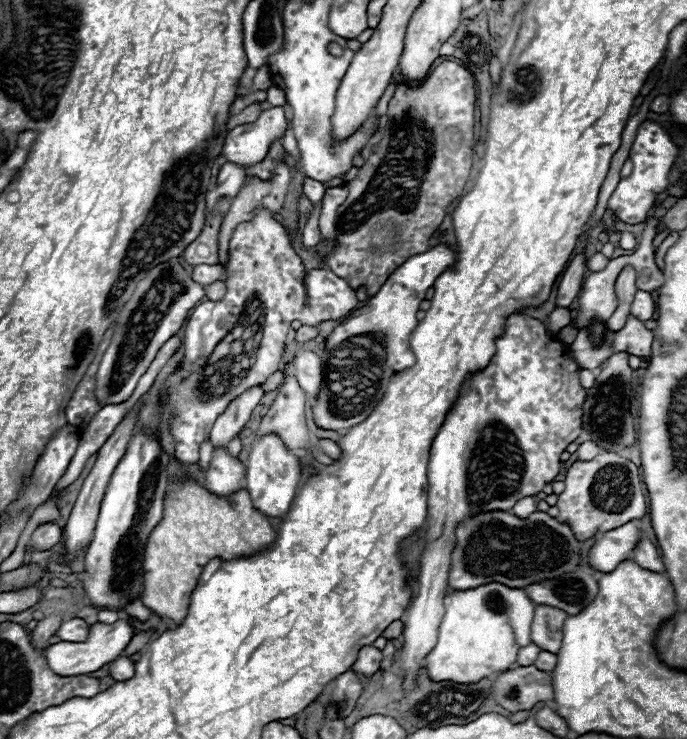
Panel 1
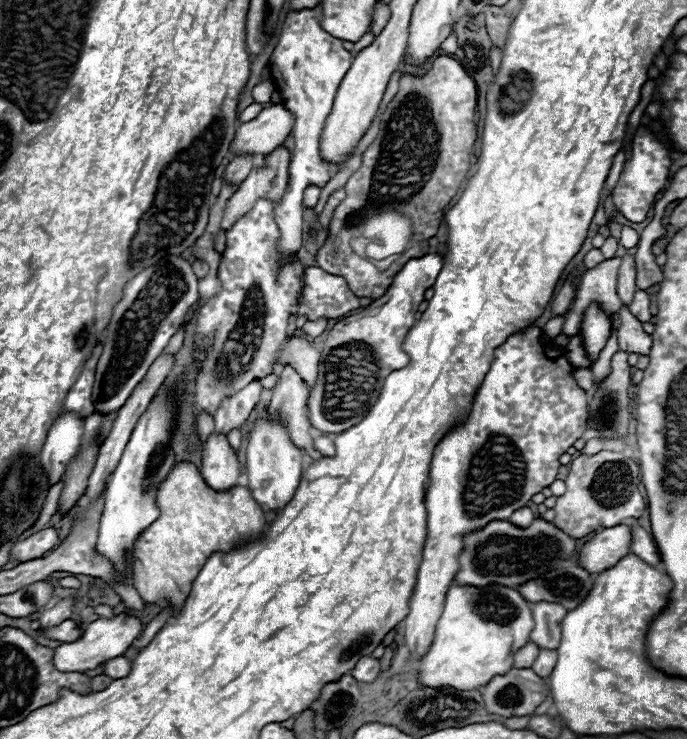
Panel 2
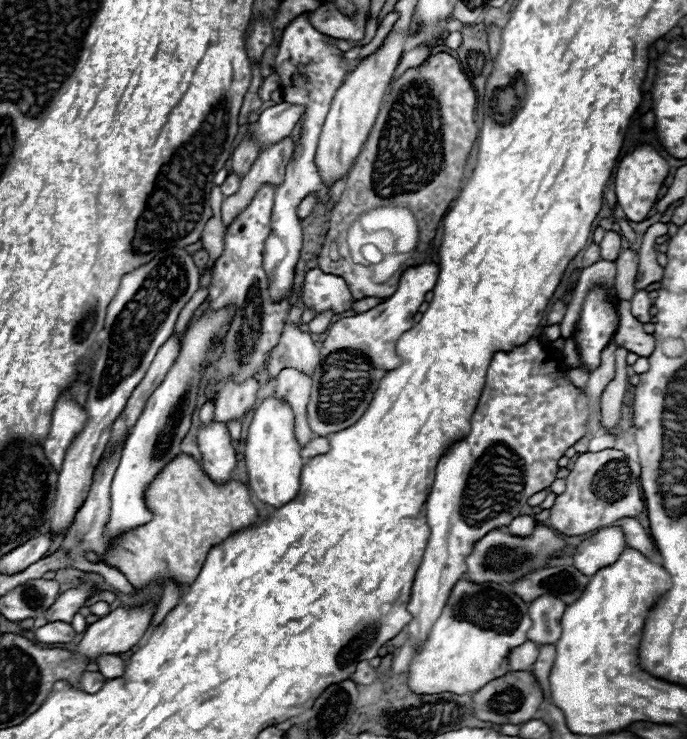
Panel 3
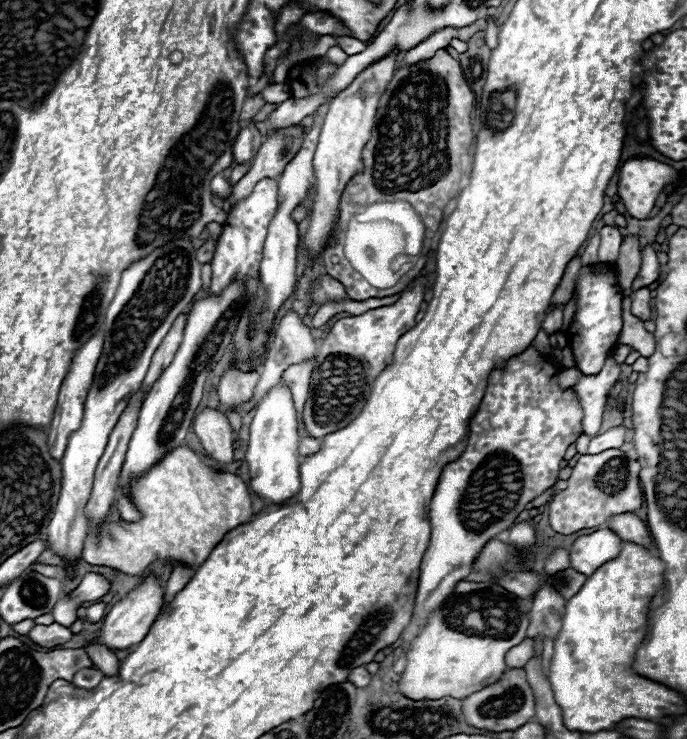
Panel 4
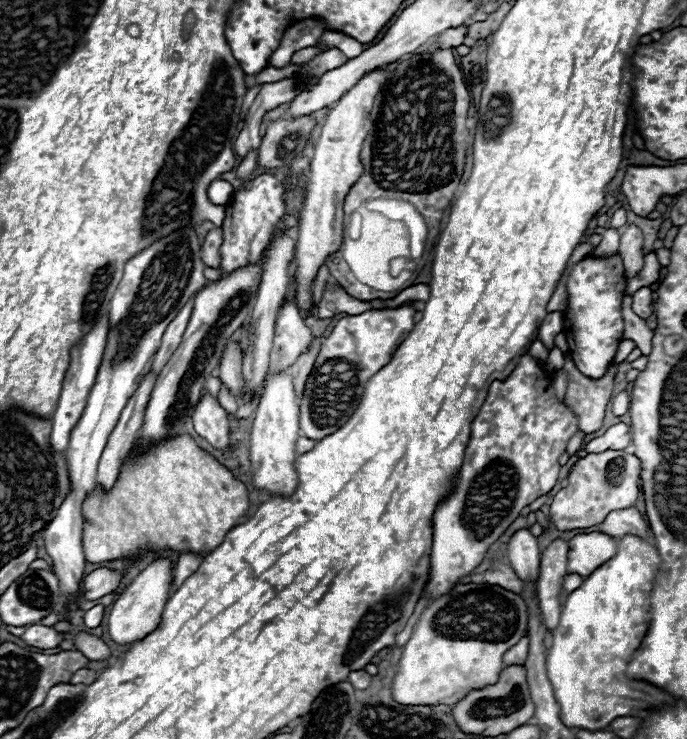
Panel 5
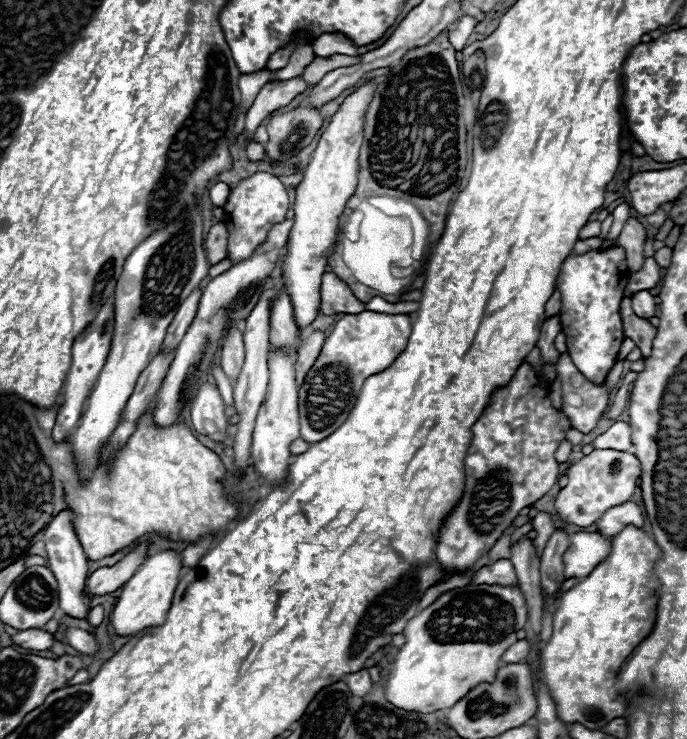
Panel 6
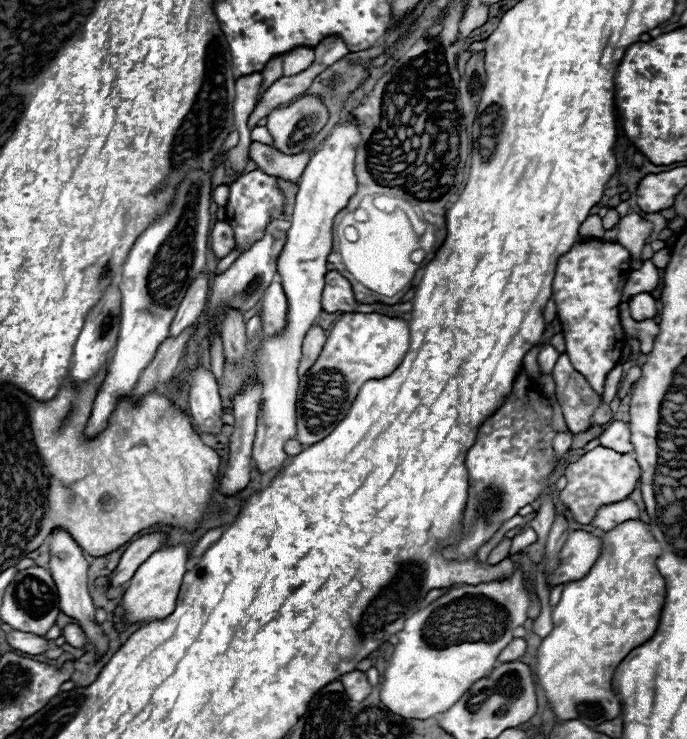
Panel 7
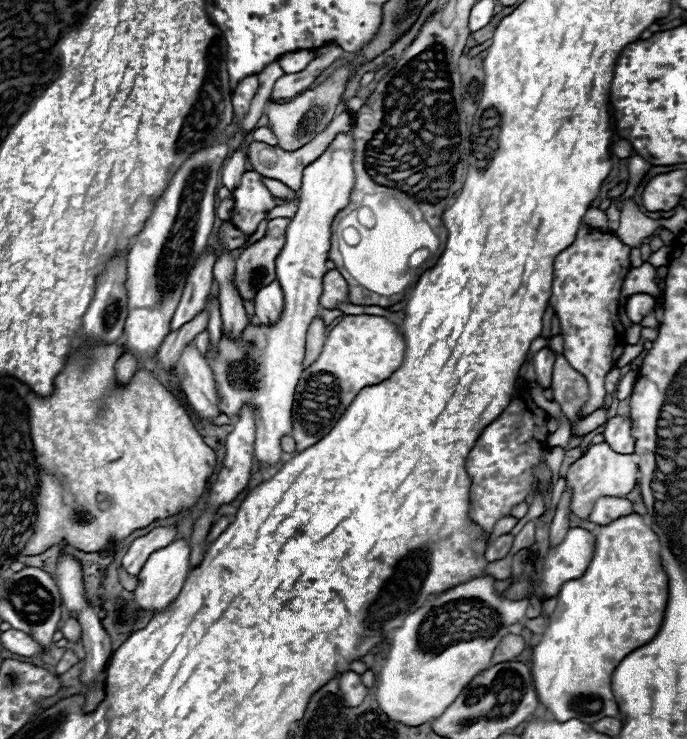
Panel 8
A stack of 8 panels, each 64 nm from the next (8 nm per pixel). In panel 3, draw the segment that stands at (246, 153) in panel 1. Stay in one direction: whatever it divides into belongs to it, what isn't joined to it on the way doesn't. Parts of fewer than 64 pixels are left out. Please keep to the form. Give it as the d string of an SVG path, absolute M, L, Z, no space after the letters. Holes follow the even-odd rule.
M280 102L268 110L264 110L256 124L250 124L248 130L256 134L256 140L260 140L262 148L268 144L276 144L276 140L282 140L292 132L296 122L300 122L302 114L306 112L304 106L294 106L288 102Z

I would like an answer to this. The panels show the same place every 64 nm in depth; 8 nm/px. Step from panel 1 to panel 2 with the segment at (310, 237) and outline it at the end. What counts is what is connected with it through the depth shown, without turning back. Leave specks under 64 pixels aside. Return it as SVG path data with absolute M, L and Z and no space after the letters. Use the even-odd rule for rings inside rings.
M343 169L341 172L339 172L337 175L335 175L322 189L320 199L316 205L317 214L320 214L322 210L324 209L324 206L327 202L327 198L336 190L343 189L348 178L351 176L348 169Z

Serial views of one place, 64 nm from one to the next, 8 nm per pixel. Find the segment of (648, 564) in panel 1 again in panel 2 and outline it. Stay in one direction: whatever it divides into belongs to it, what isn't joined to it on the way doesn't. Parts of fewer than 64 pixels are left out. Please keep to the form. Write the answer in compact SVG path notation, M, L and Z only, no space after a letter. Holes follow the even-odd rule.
M632 524L630 530L632 530L630 550L636 552L644 562L648 562L652 566L660 566L660 554L658 554L658 548L656 548L652 536L644 528L640 528L636 524Z

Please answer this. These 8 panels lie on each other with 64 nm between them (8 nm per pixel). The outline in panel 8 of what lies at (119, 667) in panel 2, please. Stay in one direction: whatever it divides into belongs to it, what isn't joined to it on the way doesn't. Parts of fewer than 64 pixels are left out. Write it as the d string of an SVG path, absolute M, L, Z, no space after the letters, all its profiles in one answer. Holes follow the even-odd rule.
M70 616L70 618L60 626L60 632L64 634L66 640L72 640L72 642L74 642L74 640L78 640L80 634L82 634L82 630L80 630L80 622L78 622L76 618Z

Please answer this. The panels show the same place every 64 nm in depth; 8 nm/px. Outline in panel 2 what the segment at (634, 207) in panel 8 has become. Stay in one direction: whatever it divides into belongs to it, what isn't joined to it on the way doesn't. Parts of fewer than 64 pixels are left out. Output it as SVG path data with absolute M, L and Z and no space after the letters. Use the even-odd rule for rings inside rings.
M622 256L622 264L618 268L618 296L622 304L630 304L636 292L636 262L634 256Z

